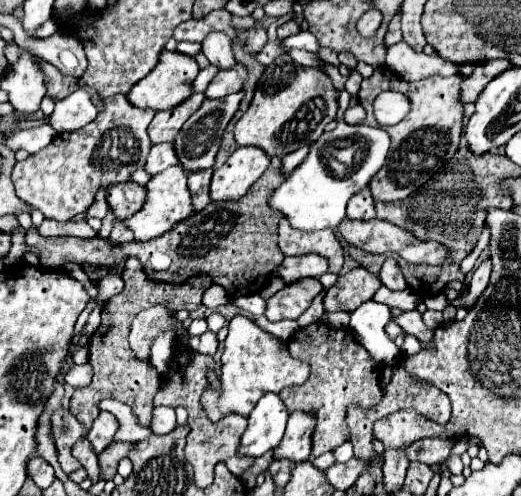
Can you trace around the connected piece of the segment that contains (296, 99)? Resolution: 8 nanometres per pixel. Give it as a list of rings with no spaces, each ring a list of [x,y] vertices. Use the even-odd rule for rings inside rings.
[[[280,55],[258,79],[250,107],[234,127],[234,139],[242,147],[260,147],[268,157],[284,157],[298,147],[316,141],[326,123],[336,119],[336,111],[338,93],[334,91],[330,77],[320,69],[294,63],[290,55]]]

